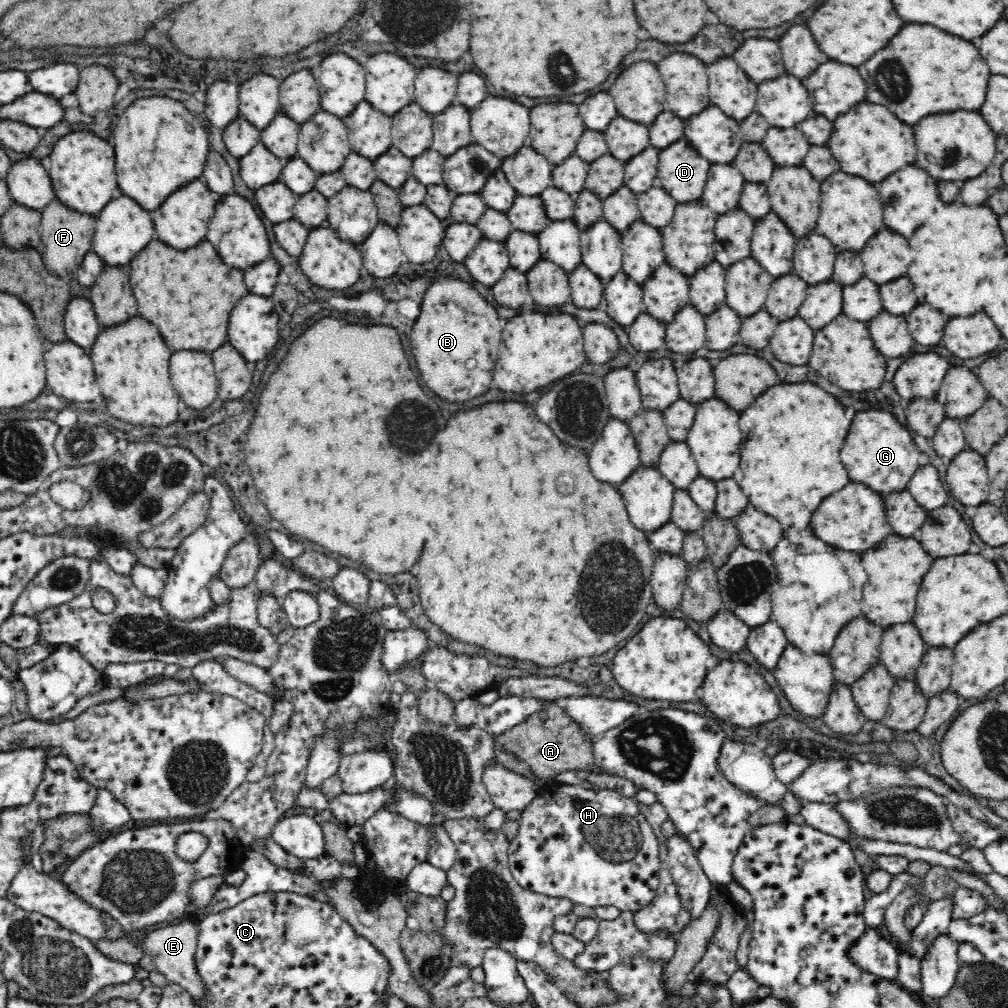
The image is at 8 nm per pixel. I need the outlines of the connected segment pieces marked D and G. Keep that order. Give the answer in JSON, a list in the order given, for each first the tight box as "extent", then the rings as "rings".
[{"extent":[658,140,708,202],"rings":[[[680,140],[660,152],[658,160],[660,186],[678,202],[698,200],[704,192],[708,176],[708,160],[704,160],[688,140]]]},{"extent":[842,410,920,494],"rings":[[[864,410],[858,412],[852,422],[852,432],[848,432],[848,444],[844,444],[842,462],[850,474],[850,480],[862,482],[868,488],[888,494],[902,492],[918,468],[920,452],[912,442],[910,432],[888,412]]]}]

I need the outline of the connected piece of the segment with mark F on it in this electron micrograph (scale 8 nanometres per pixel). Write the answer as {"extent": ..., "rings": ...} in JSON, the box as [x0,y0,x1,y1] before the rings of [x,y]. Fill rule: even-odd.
{"extent":[40,200,96,279],"rings":[[[51,200],[48,208],[40,211],[40,250],[47,271],[65,279],[76,277],[76,268],[92,248],[96,219],[93,215],[80,216],[80,212],[72,212],[72,208],[62,206],[58,200]]]}

